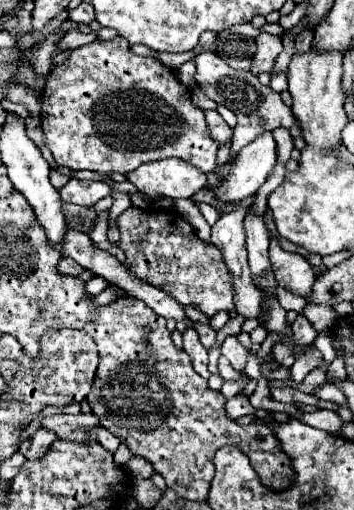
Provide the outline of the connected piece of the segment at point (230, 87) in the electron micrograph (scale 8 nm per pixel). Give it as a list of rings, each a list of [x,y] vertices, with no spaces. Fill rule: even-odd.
[[[205,51],[205,53],[197,55],[195,65],[197,65],[195,81],[201,87],[201,91],[209,99],[213,99],[217,105],[225,105],[227,109],[231,109],[237,115],[237,127],[233,131],[233,143],[229,149],[231,151],[229,159],[233,159],[237,155],[237,151],[241,151],[247,143],[257,139],[257,135],[261,135],[263,131],[273,131],[277,127],[291,127],[293,123],[297,123],[297,119],[293,117],[293,111],[281,101],[279,93],[275,93],[267,85],[261,85],[255,75],[239,73],[239,71],[231,69],[213,51]]]

